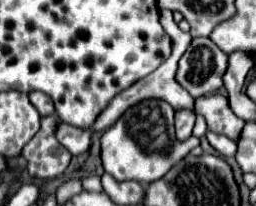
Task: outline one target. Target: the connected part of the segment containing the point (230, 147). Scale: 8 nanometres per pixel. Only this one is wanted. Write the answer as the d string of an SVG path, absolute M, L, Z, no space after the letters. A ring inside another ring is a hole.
M207 131L207 139L209 139L211 147L215 151L219 151L219 155L223 155L223 157L233 157L235 155L235 141L231 141L229 137Z

